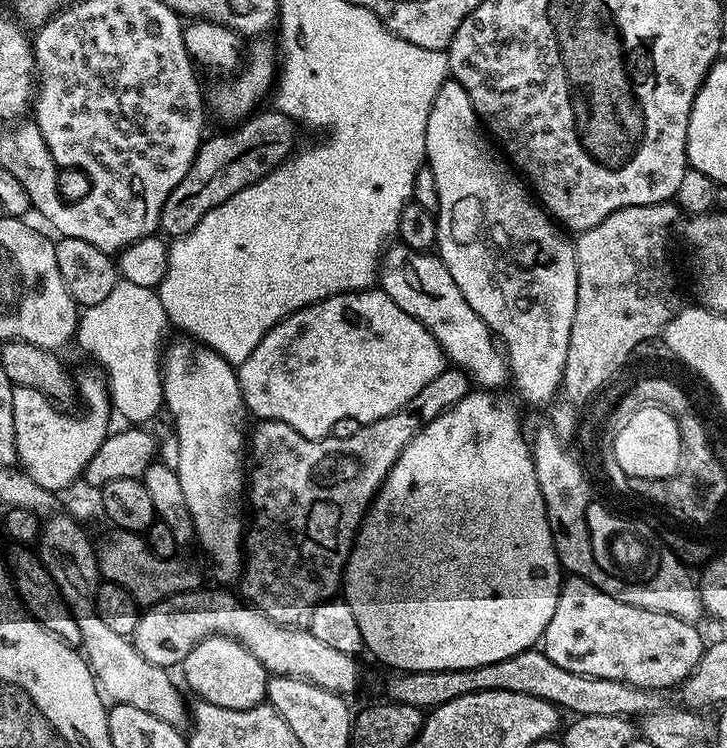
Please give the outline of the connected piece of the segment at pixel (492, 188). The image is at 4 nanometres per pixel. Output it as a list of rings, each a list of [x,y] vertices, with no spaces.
[[[451,78],[444,81],[434,98],[434,106],[430,106],[430,118],[426,122],[426,164],[427,167],[434,170],[434,178],[438,182],[440,210],[436,213],[436,243],[440,259],[450,270],[454,282],[458,282],[458,290],[462,290],[466,302],[470,306],[474,306],[476,313],[488,323],[488,327],[495,335],[505,339],[508,347],[506,359],[510,369],[510,380],[513,385],[516,383],[521,398],[528,404],[545,403],[544,405],[547,405],[562,388],[562,369],[566,366],[566,350],[568,349],[568,327],[574,322],[578,274],[576,273],[576,249],[573,241],[557,227],[552,217],[537,203],[533,193],[526,187],[525,181],[517,175],[513,165],[501,155],[497,145],[486,135],[480,119],[476,117],[476,111],[466,94],[466,90],[459,82]]]

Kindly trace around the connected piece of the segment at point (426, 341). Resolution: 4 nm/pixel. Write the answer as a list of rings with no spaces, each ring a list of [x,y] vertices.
[[[373,286],[362,292],[334,294],[330,298],[300,308],[284,320],[278,321],[264,335],[262,342],[258,342],[258,346],[254,346],[254,354],[250,354],[250,358],[246,358],[246,362],[242,362],[238,366],[238,375],[244,407],[251,415],[252,412],[256,415],[257,421],[286,422],[286,426],[294,426],[294,430],[298,430],[298,434],[302,434],[306,438],[322,440],[326,436],[331,436],[334,422],[342,422],[342,418],[354,418],[363,426],[373,424],[375,420],[381,420],[394,414],[402,406],[406,406],[406,402],[410,402],[410,398],[414,398],[414,394],[418,394],[418,390],[422,390],[422,386],[426,386],[426,382],[434,382],[434,378],[438,378],[438,374],[444,371],[445,367],[446,357],[444,351],[438,346],[434,334],[430,334],[430,330],[426,330],[426,326],[422,326],[422,322],[410,318],[410,314],[406,314],[406,310],[402,310],[398,306],[398,302],[391,300],[385,292],[380,291],[379,287]]]

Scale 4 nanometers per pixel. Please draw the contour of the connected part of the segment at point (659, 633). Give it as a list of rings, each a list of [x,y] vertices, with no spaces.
[[[572,576],[561,583],[554,618],[550,618],[542,637],[542,651],[546,654],[546,658],[550,658],[550,662],[574,674],[621,680],[639,688],[669,690],[668,688],[675,689],[687,679],[695,670],[700,655],[704,653],[706,640],[700,637],[696,627],[695,623],[678,618],[674,614],[626,606],[626,602],[618,602],[610,598],[610,594],[598,590],[598,586]]]

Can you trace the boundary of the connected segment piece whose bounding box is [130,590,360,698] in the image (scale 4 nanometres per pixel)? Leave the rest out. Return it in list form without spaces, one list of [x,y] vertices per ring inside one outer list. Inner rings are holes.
[[[228,590],[196,591],[174,592],[141,611],[138,626],[134,626],[134,634],[130,639],[146,662],[154,662],[154,666],[172,670],[175,664],[176,667],[183,665],[186,654],[190,654],[198,642],[208,636],[225,636],[246,646],[246,650],[250,650],[250,654],[254,654],[254,658],[258,658],[258,662],[262,662],[264,669],[271,675],[305,680],[345,698],[351,697],[351,692],[359,686],[357,657],[333,650],[301,627],[274,623],[258,609],[242,602],[239,595],[231,596]]]

